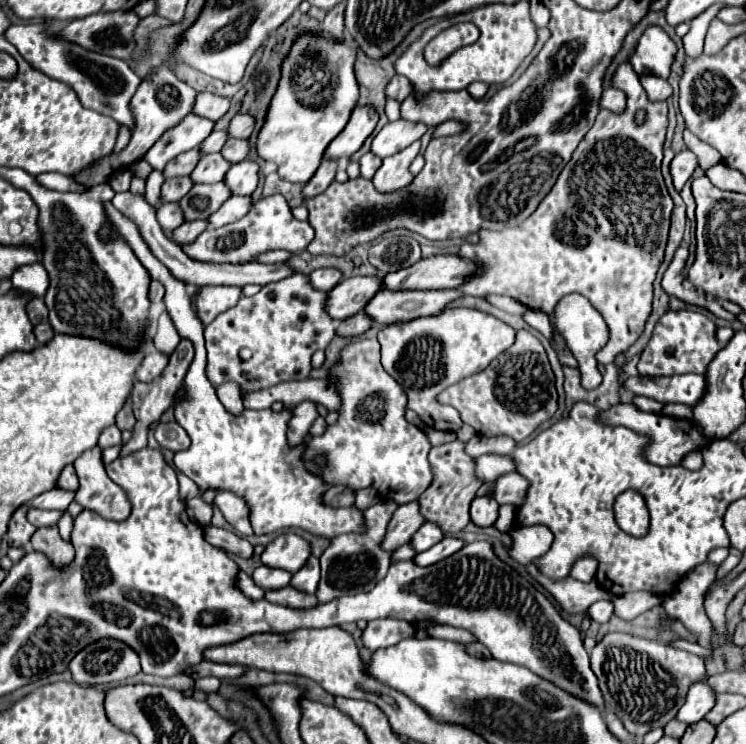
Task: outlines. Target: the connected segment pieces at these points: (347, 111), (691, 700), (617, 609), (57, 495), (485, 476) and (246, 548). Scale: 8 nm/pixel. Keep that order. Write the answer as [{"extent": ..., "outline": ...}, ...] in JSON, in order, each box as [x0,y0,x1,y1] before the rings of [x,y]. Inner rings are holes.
[{"extent":[255,34,359,184],"outline":[[[299,34],[299,38],[297,38],[297,40],[295,40],[295,42],[293,42],[293,46],[291,46],[291,50],[289,50],[289,54],[287,54],[287,56],[285,56],[285,60],[283,60],[283,64],[281,64],[281,78],[279,78],[279,84],[277,84],[277,90],[275,90],[275,94],[273,94],[273,98],[271,98],[271,102],[269,102],[269,106],[267,106],[267,114],[265,114],[265,122],[263,122],[263,126],[261,126],[261,130],[259,130],[259,134],[257,134],[257,142],[255,142],[255,148],[257,148],[257,154],[259,154],[259,156],[261,156],[261,158],[263,158],[263,160],[271,160],[271,162],[275,162],[275,164],[277,164],[277,166],[279,166],[279,168],[277,168],[277,174],[279,174],[279,176],[281,176],[281,178],[283,178],[283,180],[287,180],[287,182],[299,182],[299,184],[305,184],[305,182],[307,182],[307,180],[309,180],[309,178],[311,178],[311,176],[313,176],[313,174],[315,174],[315,170],[317,170],[317,166],[319,166],[319,164],[321,164],[321,158],[323,158],[323,152],[325,152],[325,148],[327,148],[327,146],[329,146],[329,142],[331,142],[331,140],[333,140],[333,138],[335,138],[335,136],[337,136],[337,134],[339,134],[339,132],[341,132],[341,130],[343,130],[343,128],[345,128],[345,124],[347,124],[347,120],[349,120],[349,116],[351,116],[351,110],[353,110],[353,108],[355,108],[355,106],[357,106],[357,100],[359,100],[359,84],[357,84],[357,80],[355,80],[355,72],[353,72],[353,64],[355,64],[355,58],[357,58],[357,48],[355,48],[355,46],[351,46],[351,38],[345,38],[345,40],[333,40],[333,38],[327,38],[327,36],[323,36],[323,34],[317,34],[317,36],[315,36],[315,34],[303,34],[303,36],[301,36],[301,34]],[[305,52],[309,52],[309,54],[311,54],[311,52],[321,52],[321,58],[323,58],[323,60],[325,60],[325,68],[327,68],[327,70],[329,70],[329,82],[327,82],[327,84],[325,84],[325,86],[315,86],[315,90],[317,90],[317,92],[321,92],[321,90],[327,90],[327,96],[329,96],[329,92],[331,92],[331,90],[333,90],[333,88],[331,88],[331,86],[333,86],[333,84],[335,84],[335,92],[333,92],[333,96],[331,96],[331,98],[327,98],[327,100],[325,100],[325,104],[323,104],[323,106],[319,106],[319,108],[317,108],[317,106],[313,106],[313,104],[301,104],[301,100],[299,100],[299,98],[297,98],[297,94],[295,94],[295,90],[293,90],[293,84],[291,84],[291,78],[293,78],[293,80],[295,80],[295,84],[299,84],[299,82],[301,82],[301,88],[307,88],[307,90],[313,90],[313,86],[305,86],[305,84],[303,84],[303,80],[299,80],[299,64],[303,64],[303,60],[301,60],[301,56],[303,56],[303,54],[305,54]]]},{"extent":[675,684,715,724],"outline":[[[693,684],[685,696],[683,706],[679,708],[675,720],[693,724],[703,720],[703,716],[713,708],[715,704],[715,692],[707,684]]]},{"extent":[613,591,660,620],"outline":[[[645,591],[627,593],[613,598],[614,613],[623,620],[633,620],[637,615],[660,603],[658,596]]]},{"extent":[31,488,75,510],"outline":[[[53,488],[53,490],[39,494],[31,504],[35,508],[43,508],[43,510],[67,510],[67,506],[73,502],[73,496],[75,496],[73,492]]]},{"extent":[477,454,515,482],"outline":[[[485,454],[483,458],[477,460],[477,476],[483,482],[493,482],[497,476],[505,474],[505,472],[513,472],[515,466],[511,466],[511,462],[507,462],[507,458],[497,458],[497,456],[489,456]]]},{"extent":[203,524,253,558],"outline":[[[209,524],[207,528],[203,528],[203,530],[205,530],[205,540],[207,540],[211,546],[221,548],[221,550],[225,550],[225,552],[229,552],[229,554],[243,556],[243,558],[251,558],[251,556],[253,556],[253,546],[251,546],[245,538],[241,538],[241,536],[229,532],[229,530],[211,526],[211,524]]]}]

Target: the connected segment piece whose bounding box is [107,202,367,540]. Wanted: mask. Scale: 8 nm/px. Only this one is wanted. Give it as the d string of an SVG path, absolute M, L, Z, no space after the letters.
M107 202L107 214L111 222L121 232L123 240L133 248L141 264L149 270L153 280L159 280L165 286L165 306L167 312L179 332L181 338L187 338L195 346L195 358L187 370L185 382L183 382L183 398L173 404L175 408L175 420L179 426L185 428L185 432L191 436L189 450L181 450L175 454L175 466L197 486L201 492L223 488L245 500L249 508L249 520L253 526L253 532L257 536L261 534L275 534L291 528L301 528L309 534L323 536L323 538L335 538L339 534L351 534L351 532L365 532L365 516L363 512L353 504L347 508L333 508L323 502L323 494L331 488L319 474L311 474L305 460L307 442L311 440L311 434L305 436L305 440L299 446L287 444L287 428L289 420L293 418L293 410L283 408L281 412L267 410L245 410L241 416L229 414L223 404L219 402L215 388L207 382L205 376L205 340L203 340L203 324L199 322L191 298L185 290L185 284L179 282L157 258L153 258L151 250L147 250L147 244L139 238L139 230L135 230L135 224L129 218L123 218L111 202Z

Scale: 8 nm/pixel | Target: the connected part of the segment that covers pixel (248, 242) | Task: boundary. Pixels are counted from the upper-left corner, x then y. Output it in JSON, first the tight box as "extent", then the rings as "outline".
{"extent":[183,194,313,264],"outline":[[[273,194],[273,196],[261,198],[257,204],[253,204],[253,208],[241,220],[215,228],[215,230],[207,228],[205,232],[199,234],[199,238],[193,244],[183,246],[183,250],[189,258],[201,260],[201,262],[241,264],[241,262],[249,262],[251,258],[255,258],[261,252],[277,250],[277,248],[291,250],[291,252],[303,252],[311,240],[313,240],[311,224],[295,220],[285,198],[281,194]]]}

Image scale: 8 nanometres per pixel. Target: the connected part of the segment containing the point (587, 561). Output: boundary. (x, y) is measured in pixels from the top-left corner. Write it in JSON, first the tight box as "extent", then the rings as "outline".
{"extent":[571,558,597,582],"outline":[[[583,558],[583,560],[575,562],[571,576],[581,582],[591,582],[595,578],[595,570],[597,570],[597,562],[593,558]]]}

